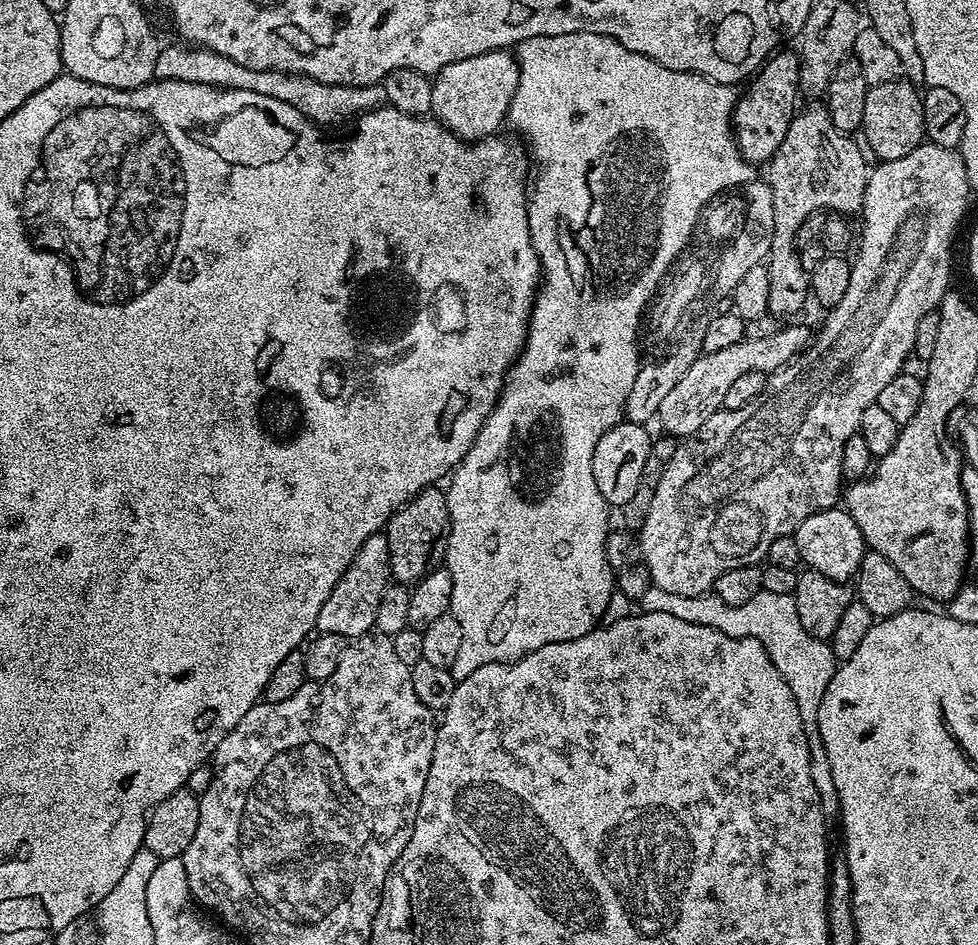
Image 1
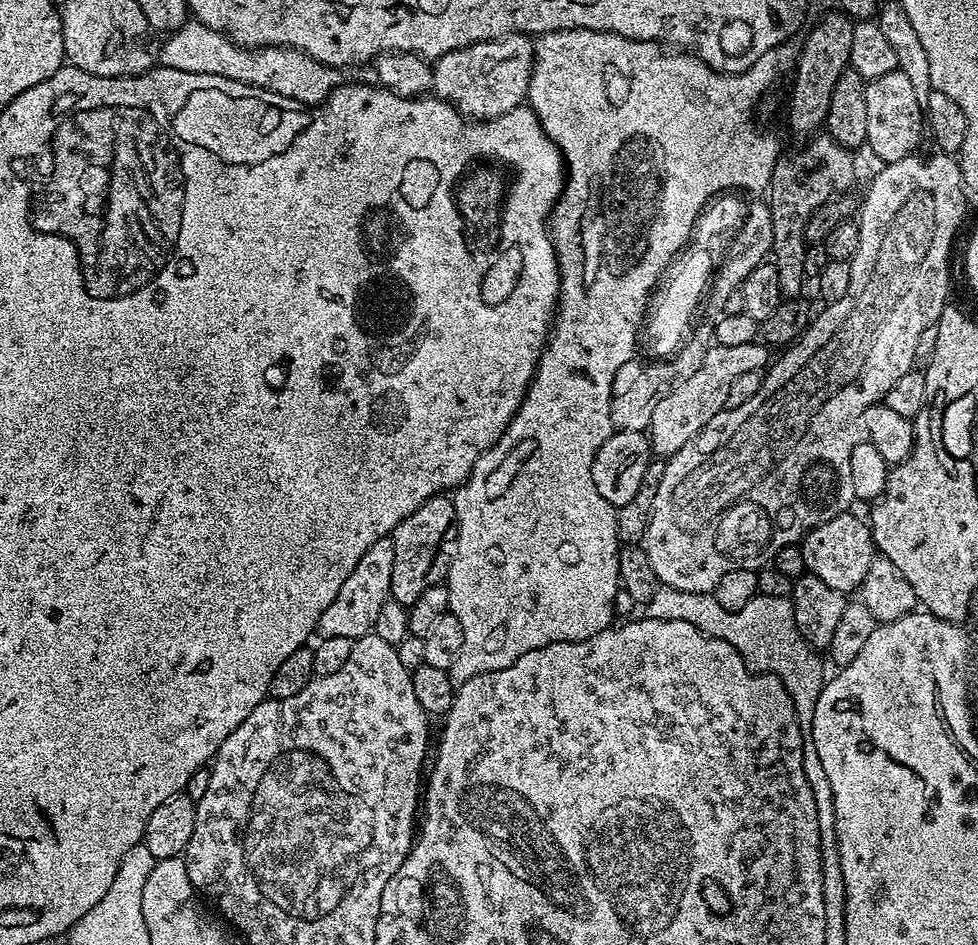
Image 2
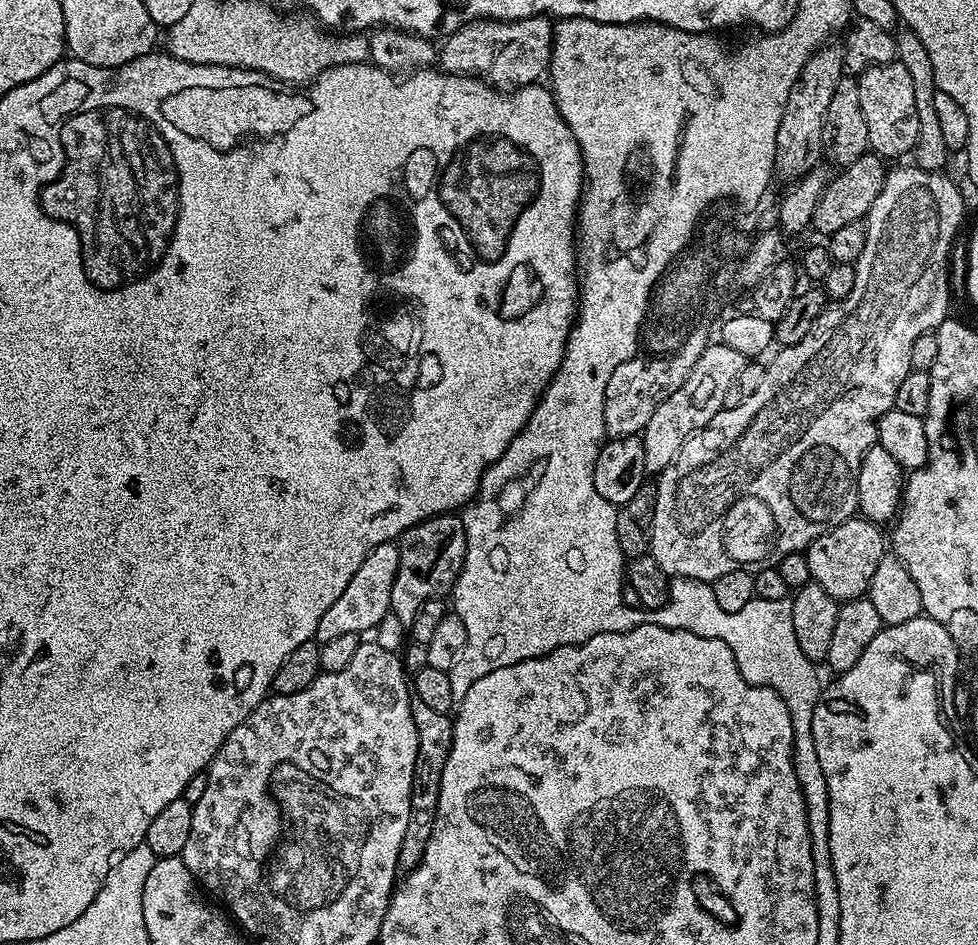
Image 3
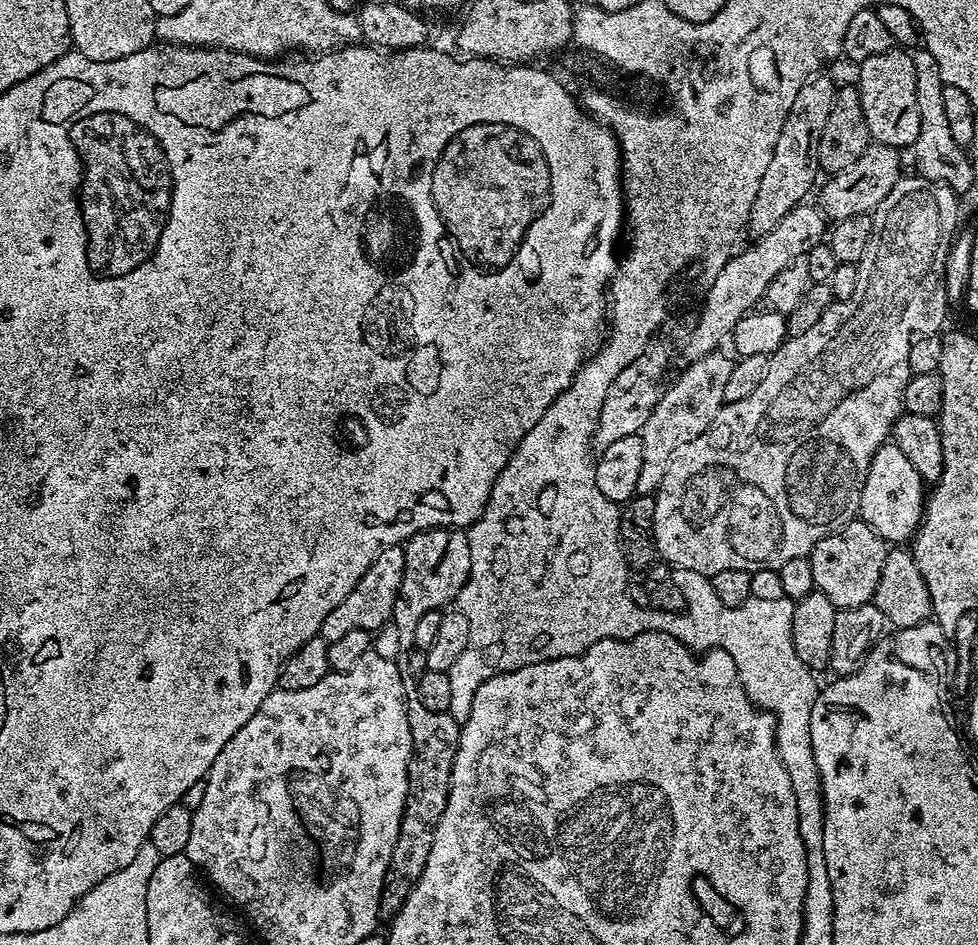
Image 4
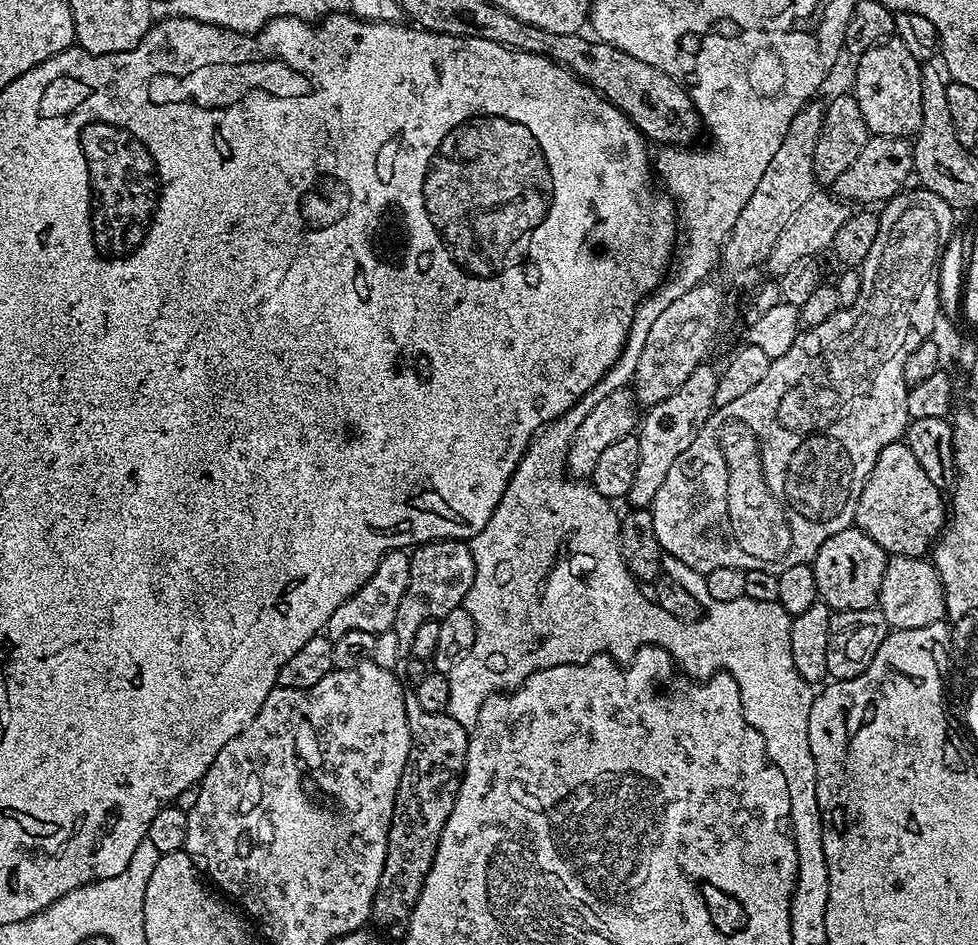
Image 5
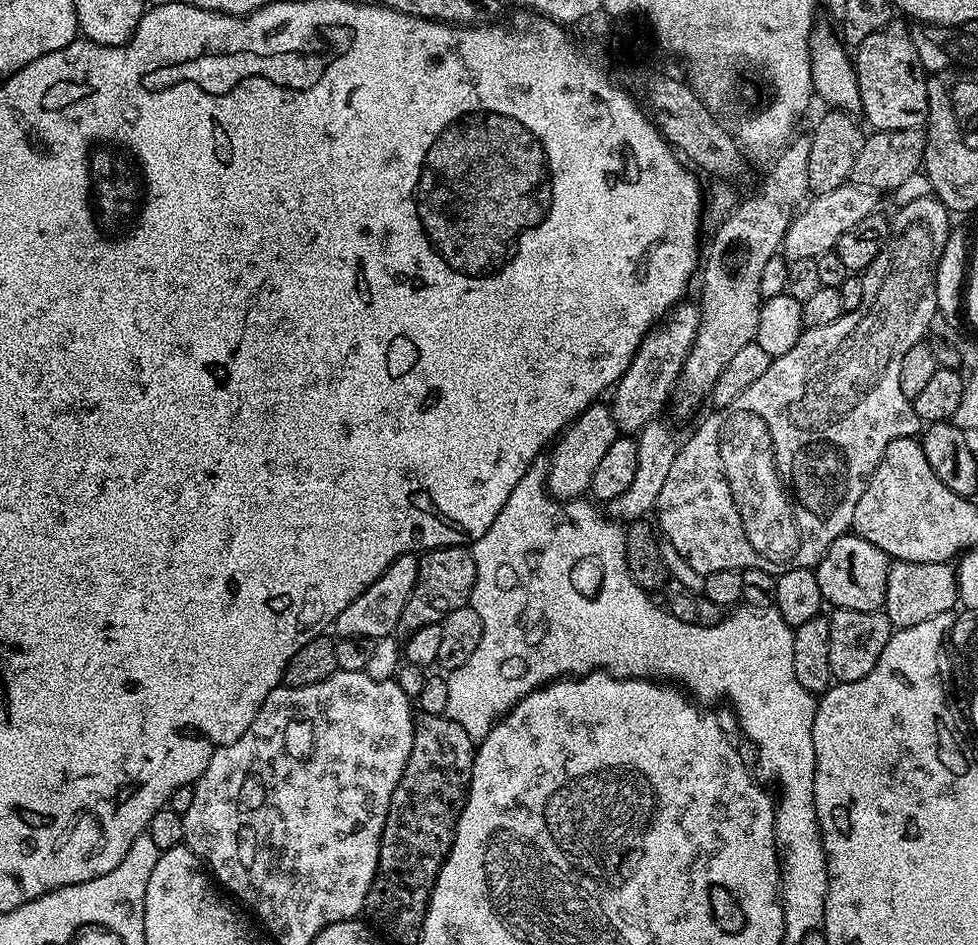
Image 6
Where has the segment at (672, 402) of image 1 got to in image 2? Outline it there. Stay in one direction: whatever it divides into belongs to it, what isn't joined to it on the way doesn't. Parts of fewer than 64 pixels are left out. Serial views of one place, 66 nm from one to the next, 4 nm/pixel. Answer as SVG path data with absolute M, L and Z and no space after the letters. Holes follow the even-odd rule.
M753 342L740 346L724 346L716 344L708 349L704 364L686 378L658 406L654 406L654 418L650 425L650 443L652 454L656 458L667 458L682 450L690 438L694 438L714 418L714 414L724 411L728 403L730 386L734 386L742 374L764 370L769 367L769 349L763 343Z

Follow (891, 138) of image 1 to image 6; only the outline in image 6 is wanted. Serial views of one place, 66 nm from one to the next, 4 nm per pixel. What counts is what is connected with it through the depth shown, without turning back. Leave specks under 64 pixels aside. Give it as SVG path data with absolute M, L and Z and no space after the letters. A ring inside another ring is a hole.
M900 18L893 19L854 48L860 112L877 132L923 129L927 122L928 76L911 41L909 25L903 22Z

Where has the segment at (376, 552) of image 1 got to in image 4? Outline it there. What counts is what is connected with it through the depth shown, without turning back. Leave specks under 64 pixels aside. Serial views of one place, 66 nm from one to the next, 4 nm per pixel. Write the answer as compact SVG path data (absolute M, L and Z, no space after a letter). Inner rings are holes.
M391 544L389 548L384 548L382 554L374 558L370 570L362 574L358 586L354 586L354 590L350 590L350 594L346 594L346 598L342 598L342 602L338 602L338 606L334 606L330 614L326 614L326 622L322 622L320 627L320 637L329 644L333 644L338 642L338 638L343 638L352 628L361 628L375 633L377 628L389 623L392 619L394 602L398 598L398 586L402 586L402 574L405 570L406 558L403 547Z

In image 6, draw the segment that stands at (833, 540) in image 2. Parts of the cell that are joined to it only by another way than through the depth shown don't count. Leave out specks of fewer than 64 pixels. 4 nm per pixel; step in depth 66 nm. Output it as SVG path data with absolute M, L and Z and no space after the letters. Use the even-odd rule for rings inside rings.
M855 534L842 535L826 549L825 556L814 568L818 578L818 590L829 605L832 603L833 609L881 611L886 598L889 563L890 557L878 550L874 542L866 542L866 538Z

